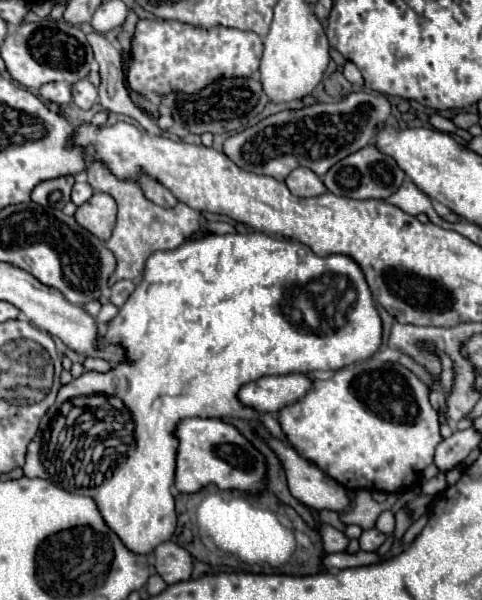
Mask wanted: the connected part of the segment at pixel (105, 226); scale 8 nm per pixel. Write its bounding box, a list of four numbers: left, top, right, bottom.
[74,192,116,242]

